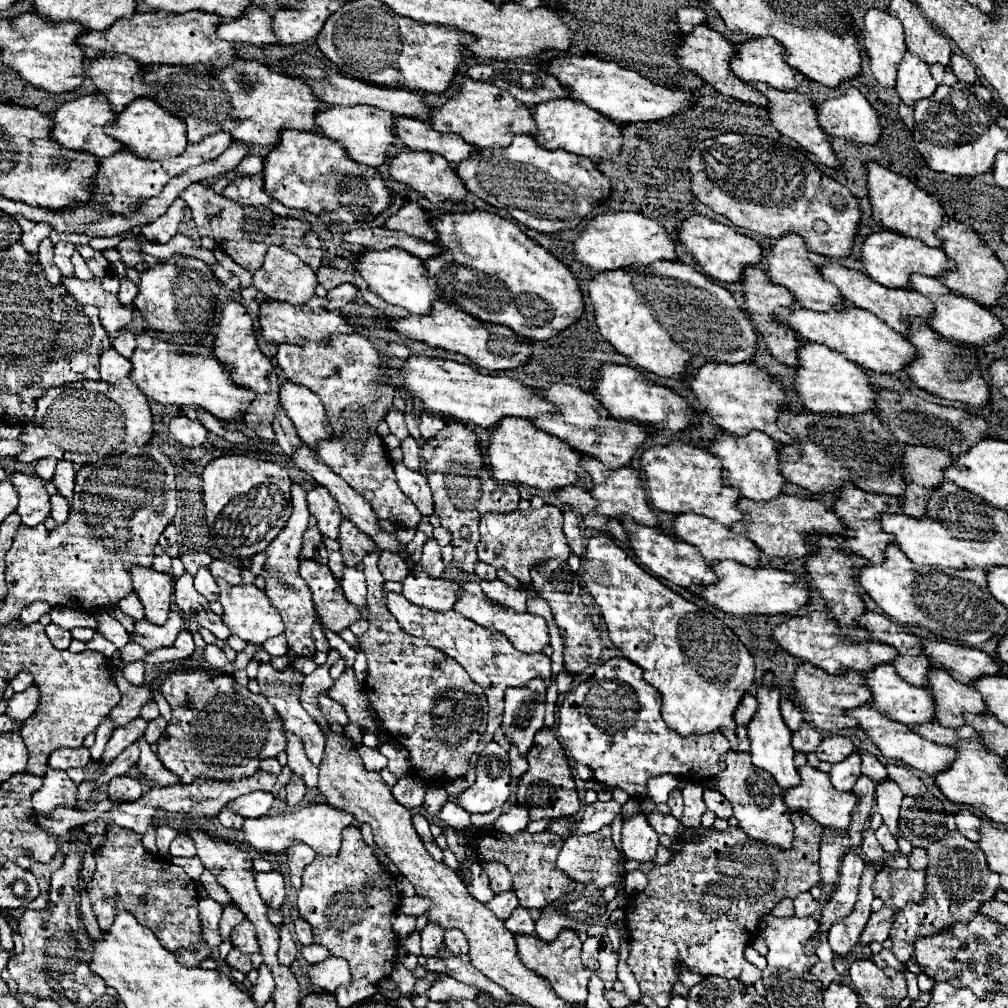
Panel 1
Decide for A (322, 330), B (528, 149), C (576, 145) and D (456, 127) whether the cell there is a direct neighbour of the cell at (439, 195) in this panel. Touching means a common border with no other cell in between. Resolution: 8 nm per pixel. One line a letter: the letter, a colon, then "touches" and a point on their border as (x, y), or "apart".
A: apart
B: touches (459, 179)
C: apart
D: apart

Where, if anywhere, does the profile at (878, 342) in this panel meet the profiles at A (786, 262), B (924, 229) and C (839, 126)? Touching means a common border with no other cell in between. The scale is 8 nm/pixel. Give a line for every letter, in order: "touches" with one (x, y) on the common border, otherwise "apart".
A: touches (818, 310)
B: apart
C: apart

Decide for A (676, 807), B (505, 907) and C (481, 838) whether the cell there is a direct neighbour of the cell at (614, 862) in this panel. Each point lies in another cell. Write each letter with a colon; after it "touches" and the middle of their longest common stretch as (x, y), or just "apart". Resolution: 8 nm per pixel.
A: apart
B: apart
C: touches (563, 871)

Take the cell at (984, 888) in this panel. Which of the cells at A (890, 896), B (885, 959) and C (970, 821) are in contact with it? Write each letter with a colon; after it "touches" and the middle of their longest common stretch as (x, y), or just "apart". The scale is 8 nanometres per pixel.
A: touches (924, 897)
B: touches (896, 957)
C: touches (966, 837)

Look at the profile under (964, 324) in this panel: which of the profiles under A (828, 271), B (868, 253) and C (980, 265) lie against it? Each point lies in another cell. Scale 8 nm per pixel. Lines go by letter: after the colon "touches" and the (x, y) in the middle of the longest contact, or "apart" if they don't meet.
A: touches (926, 297)
B: touches (923, 274)
C: touches (962, 295)

